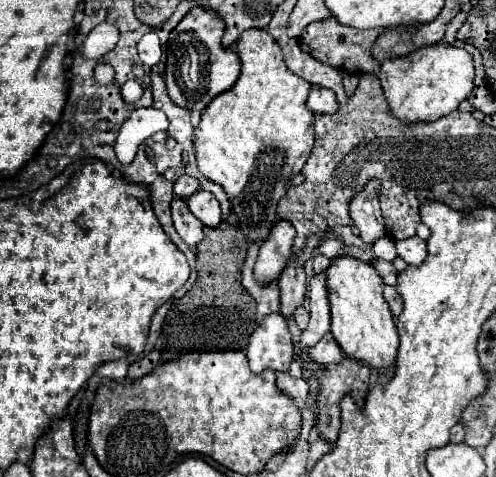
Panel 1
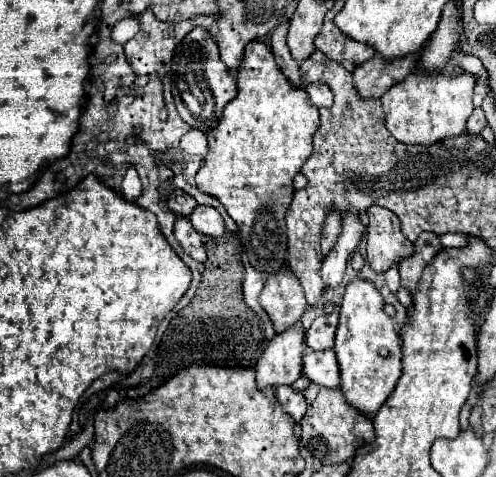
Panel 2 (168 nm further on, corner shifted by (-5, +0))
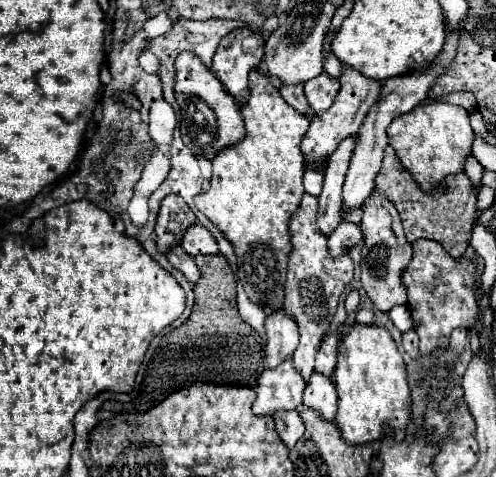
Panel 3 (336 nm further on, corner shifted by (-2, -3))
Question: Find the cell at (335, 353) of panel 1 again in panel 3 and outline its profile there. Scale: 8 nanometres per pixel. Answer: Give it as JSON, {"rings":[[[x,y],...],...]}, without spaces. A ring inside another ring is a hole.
{"rings":[[[312,373],[310,381],[306,381],[306,389],[304,389],[304,403],[316,411],[322,413],[324,419],[332,421],[336,415],[336,405],[338,405],[338,397],[336,397],[336,387],[332,383],[330,377],[322,377],[320,373]]]}

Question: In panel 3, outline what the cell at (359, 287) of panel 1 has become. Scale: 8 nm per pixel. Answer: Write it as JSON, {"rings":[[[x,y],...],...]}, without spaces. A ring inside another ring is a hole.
{"rings":[[[352,323],[350,331],[340,339],[338,363],[332,379],[338,391],[336,421],[342,437],[350,445],[362,445],[380,439],[384,423],[390,423],[398,439],[406,435],[412,407],[410,387],[406,381],[402,355],[398,353],[392,335],[384,327]]]}

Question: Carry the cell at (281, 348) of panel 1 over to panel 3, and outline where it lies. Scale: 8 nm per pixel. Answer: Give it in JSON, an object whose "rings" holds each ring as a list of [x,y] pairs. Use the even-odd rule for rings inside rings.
{"rings":[[[292,357],[274,369],[266,369],[258,377],[256,401],[252,411],[256,415],[272,415],[278,409],[296,409],[302,403],[304,377],[294,369]]]}

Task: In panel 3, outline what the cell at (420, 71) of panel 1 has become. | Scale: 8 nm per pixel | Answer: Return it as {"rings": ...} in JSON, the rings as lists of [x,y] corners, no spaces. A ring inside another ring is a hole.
{"rings":[[[446,101],[416,105],[414,111],[398,115],[398,119],[390,123],[386,133],[404,169],[408,169],[414,175],[422,189],[434,189],[438,181],[442,181],[442,177],[464,171],[464,159],[468,157],[474,141],[468,111]]]}

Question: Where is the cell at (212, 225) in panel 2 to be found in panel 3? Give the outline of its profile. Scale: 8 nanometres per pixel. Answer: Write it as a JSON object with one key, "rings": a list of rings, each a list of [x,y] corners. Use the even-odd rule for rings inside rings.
{"rings":[[[194,223],[188,231],[186,231],[186,237],[182,237],[182,247],[186,253],[190,255],[214,255],[218,253],[218,243],[216,239],[212,237],[212,233],[200,225],[200,223]]]}

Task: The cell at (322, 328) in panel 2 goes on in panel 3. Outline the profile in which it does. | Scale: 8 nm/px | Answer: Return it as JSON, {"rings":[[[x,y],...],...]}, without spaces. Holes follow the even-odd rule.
{"rings":[[[342,325],[336,331],[330,331],[322,339],[322,345],[318,347],[318,353],[316,353],[316,371],[322,373],[322,375],[326,375],[326,377],[332,377],[332,373],[334,373],[336,353],[338,353],[338,341],[340,341],[340,333],[342,331],[344,331]]]}

